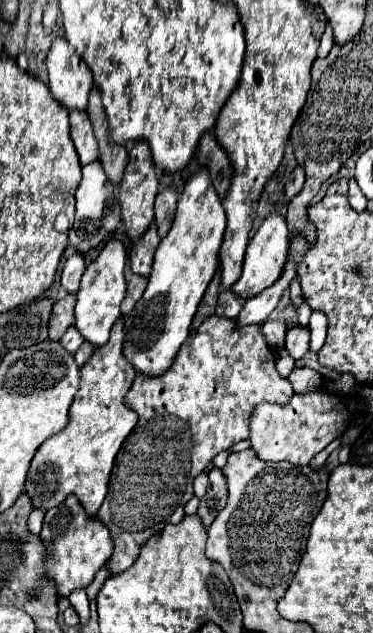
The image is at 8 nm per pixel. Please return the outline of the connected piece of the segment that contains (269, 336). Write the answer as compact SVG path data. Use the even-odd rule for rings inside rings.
M266 321L262 325L262 333L272 349L284 349L284 339L286 339L286 323L284 321Z

